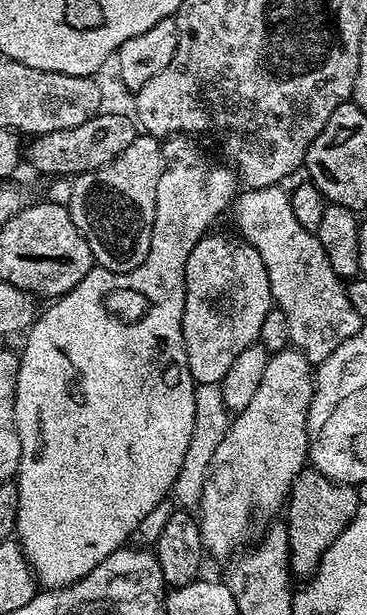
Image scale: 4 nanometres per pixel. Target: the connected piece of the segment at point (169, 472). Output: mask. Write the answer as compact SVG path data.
M175 135L165 138L162 141L162 157L166 161L164 171L160 175L160 184L156 186L156 219L152 223L152 239L150 240L150 250L144 259L144 263L140 263L140 267L136 267L127 273L113 273L101 267L95 267L88 271L88 275L84 275L84 279L80 279L80 283L76 283L76 287L72 287L72 291L68 291L62 297L51 300L50 305L39 312L38 318L34 324L30 326L25 334L26 346L20 349L20 371L16 379L16 427L20 435L20 447L22 454L20 455L20 467L16 484L18 486L18 510L16 511L16 540L22 546L24 555L28 559L30 568L34 570L34 575L39 586L46 589L63 589L64 586L70 585L73 581L80 580L84 575L88 575L88 571L92 571L92 567L96 567L104 559L108 559L108 555L115 553L117 549L123 548L133 538L136 531L136 523L140 523L140 519L144 519L144 515L148 515L148 511L152 511L156 507L156 503L167 500L171 496L174 484L176 483L176 475L180 475L180 463L184 463L184 454L188 452L188 445L194 443L194 432L192 431L192 423L196 419L196 399L194 391L196 382L192 379L190 368L188 367L188 355L186 354L186 344L184 343L184 335L182 334L182 316L184 315L184 299L186 298L186 264L188 263L188 255L192 251L192 247L196 247L196 243L201 237L207 236L210 224L221 215L222 212L231 208L232 202L236 196L236 190L239 188L240 182L236 176L235 170L229 164L223 163L221 160L213 161L200 146L197 145L195 138L190 135Z

